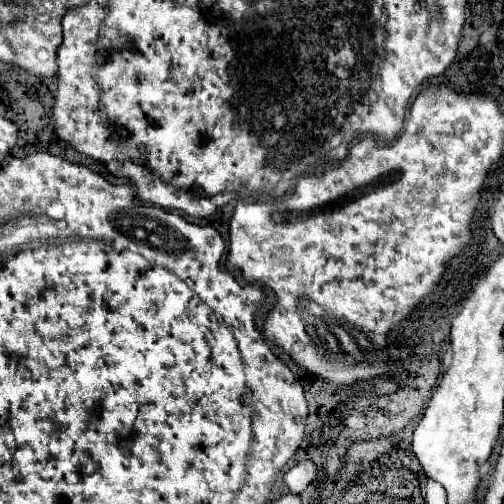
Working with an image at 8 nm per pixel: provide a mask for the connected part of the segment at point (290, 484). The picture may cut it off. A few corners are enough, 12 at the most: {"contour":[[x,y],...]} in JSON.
{"contour":[[301,461],[285,473],[289,493],[299,495],[317,477],[311,461]]}

